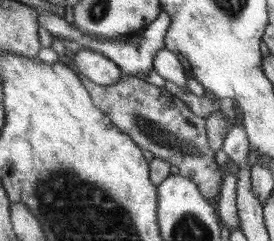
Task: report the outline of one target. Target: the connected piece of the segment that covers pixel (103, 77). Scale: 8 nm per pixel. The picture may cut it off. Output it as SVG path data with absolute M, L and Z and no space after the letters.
M81 48L74 57L74 63L81 75L98 85L114 85L122 75L116 63L93 50Z

